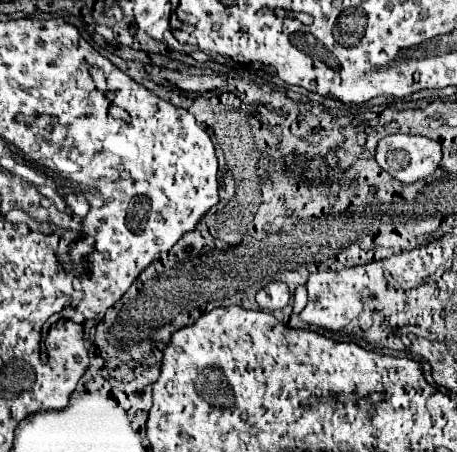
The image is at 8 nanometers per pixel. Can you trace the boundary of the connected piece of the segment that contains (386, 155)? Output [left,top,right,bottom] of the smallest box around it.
[377,135,441,183]

